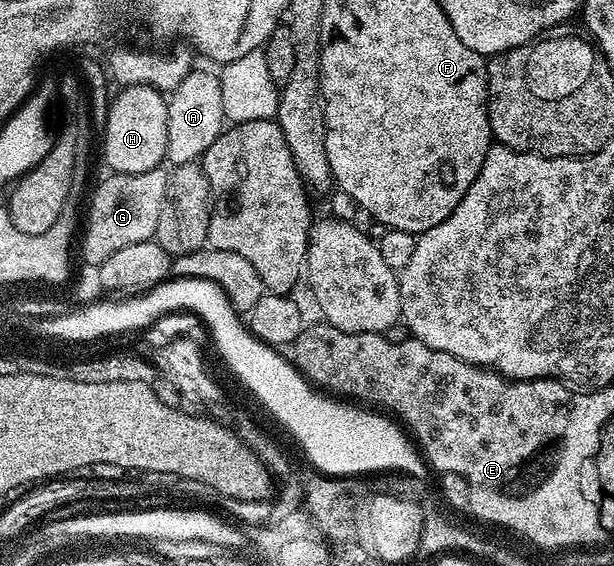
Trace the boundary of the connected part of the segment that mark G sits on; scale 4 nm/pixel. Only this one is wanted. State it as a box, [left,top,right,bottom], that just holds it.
[82,169,168,268]

